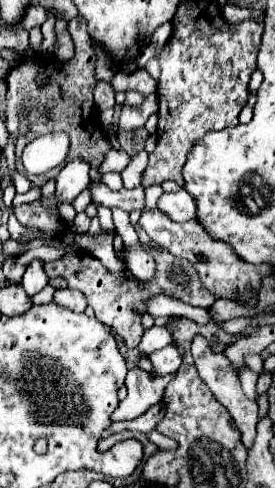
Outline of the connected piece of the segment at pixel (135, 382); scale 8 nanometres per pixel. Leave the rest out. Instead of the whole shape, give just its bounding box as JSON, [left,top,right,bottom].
[111,365,175,421]

